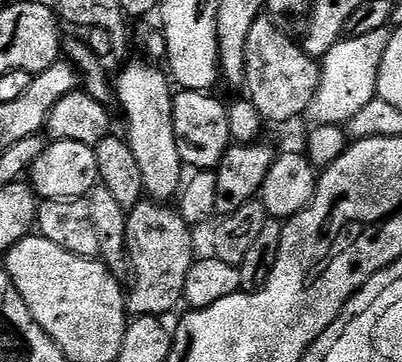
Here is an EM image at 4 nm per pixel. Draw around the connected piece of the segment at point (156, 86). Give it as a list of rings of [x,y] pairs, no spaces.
[[[152,62],[144,64],[128,64],[120,72],[120,77],[114,80],[114,96],[120,99],[120,108],[124,111],[124,120],[128,123],[126,139],[130,150],[134,150],[134,159],[142,169],[144,191],[153,201],[172,202],[180,195],[182,185],[186,180],[186,165],[178,154],[178,142],[174,134],[174,110],[172,109],[173,85],[163,67]]]

